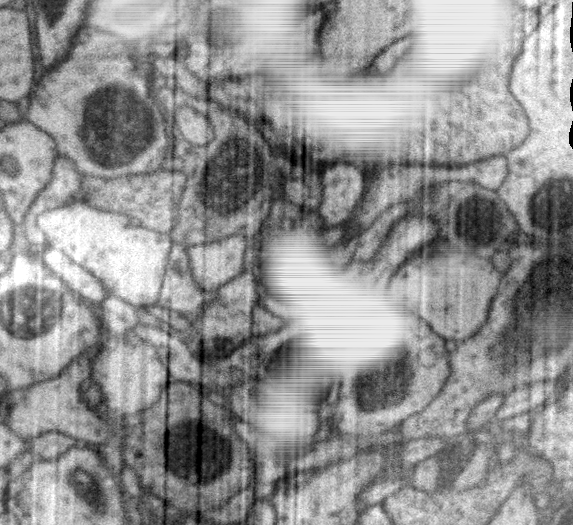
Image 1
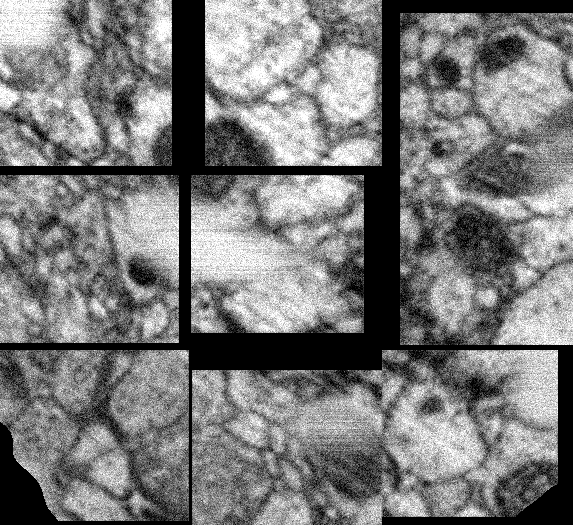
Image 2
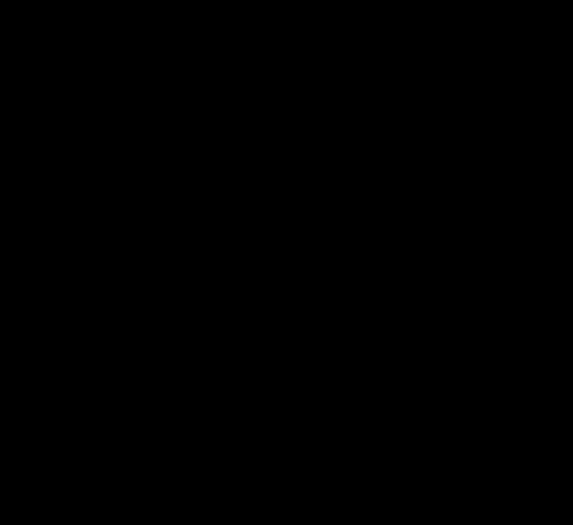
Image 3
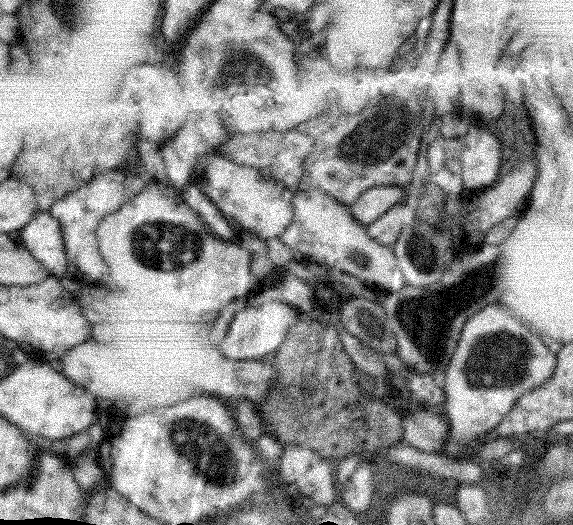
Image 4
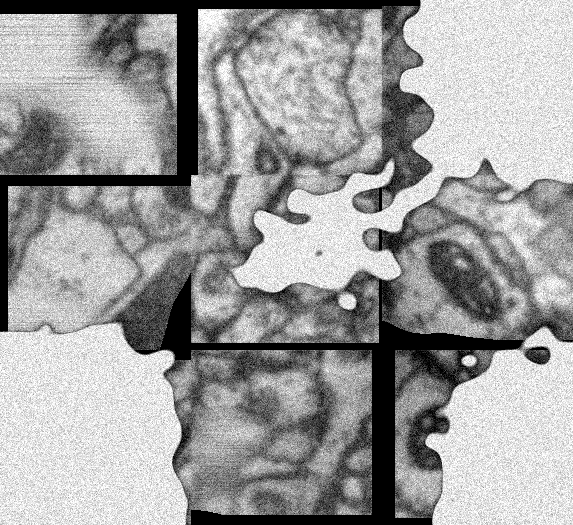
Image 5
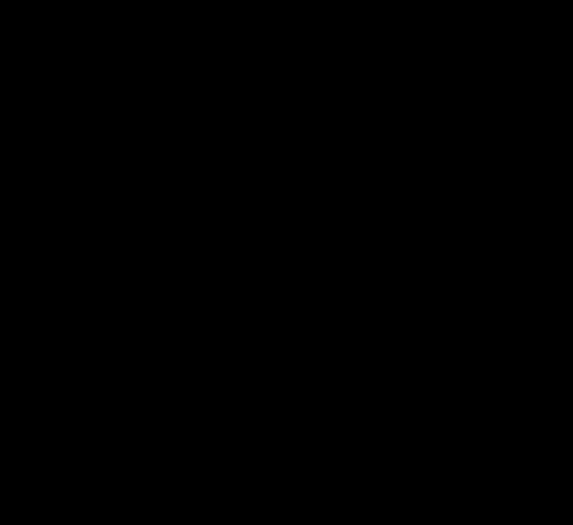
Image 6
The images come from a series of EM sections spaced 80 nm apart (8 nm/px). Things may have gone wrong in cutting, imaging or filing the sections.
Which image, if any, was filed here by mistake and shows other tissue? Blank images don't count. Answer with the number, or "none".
2

